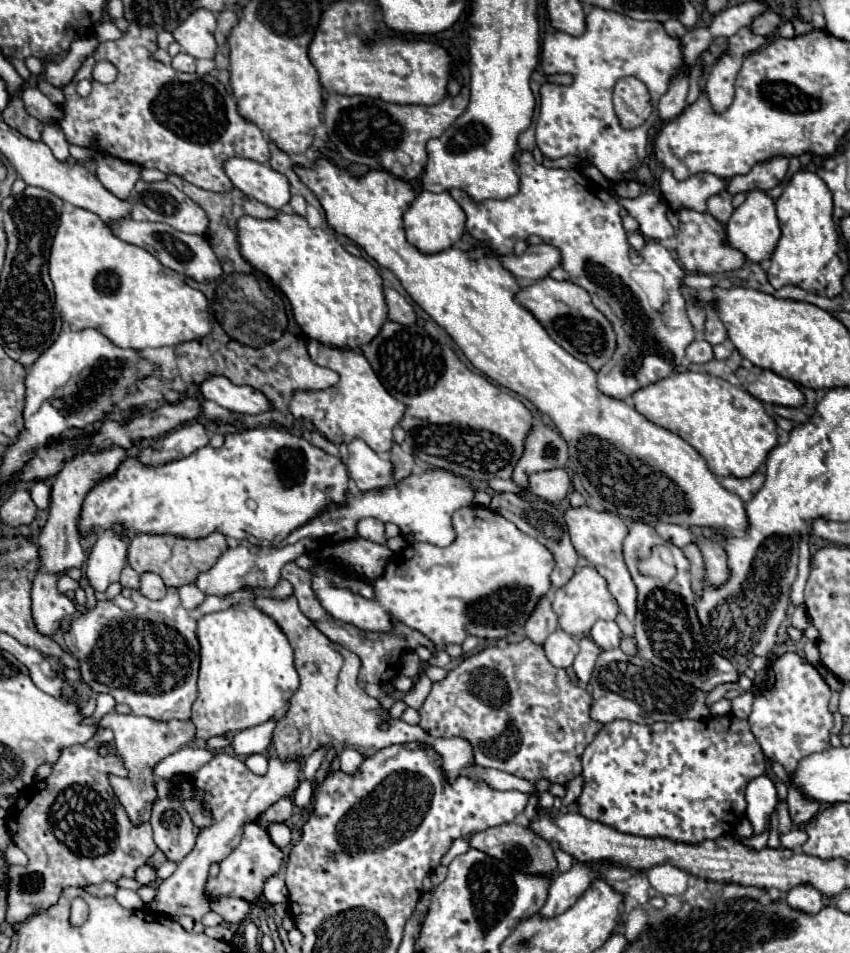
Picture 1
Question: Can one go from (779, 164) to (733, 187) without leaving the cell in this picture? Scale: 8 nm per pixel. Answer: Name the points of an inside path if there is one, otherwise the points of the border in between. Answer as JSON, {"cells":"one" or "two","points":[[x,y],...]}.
{"cells":"one","points":[[756,172]]}

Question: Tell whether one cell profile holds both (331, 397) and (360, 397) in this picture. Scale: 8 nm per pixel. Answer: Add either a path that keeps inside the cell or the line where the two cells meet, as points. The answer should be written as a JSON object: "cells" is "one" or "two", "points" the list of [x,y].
{"cells":"one","points":[[340,404],[350,398]]}

